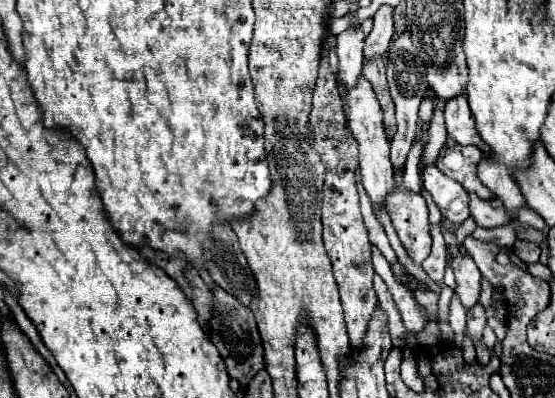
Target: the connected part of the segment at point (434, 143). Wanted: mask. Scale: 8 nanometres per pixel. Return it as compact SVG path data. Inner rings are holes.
M438 99L429 127L429 142L426 145L421 160L423 166L435 164L439 151L446 142L447 131L443 115L444 106L445 102Z

